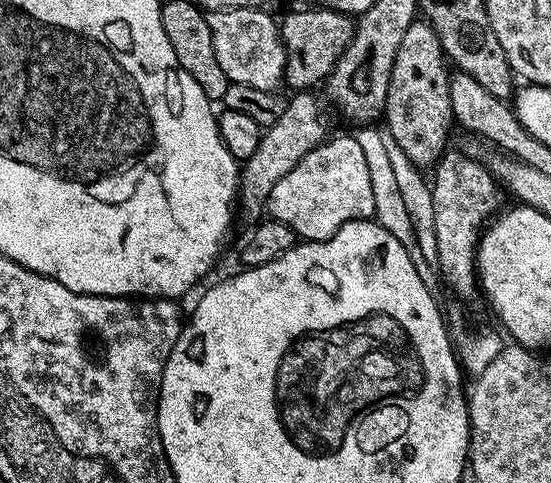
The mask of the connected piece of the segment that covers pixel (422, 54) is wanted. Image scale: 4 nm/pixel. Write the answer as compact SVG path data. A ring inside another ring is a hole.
M424 19L414 21L411 27L407 27L407 35L403 35L403 43L399 43L395 63L391 67L383 125L395 137L410 163L418 167L436 166L447 149L449 125L454 124L449 94L451 75L445 65L445 52L433 28Z

